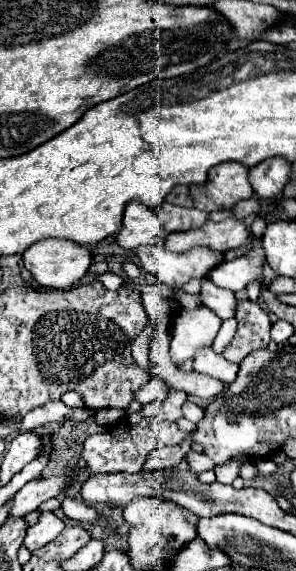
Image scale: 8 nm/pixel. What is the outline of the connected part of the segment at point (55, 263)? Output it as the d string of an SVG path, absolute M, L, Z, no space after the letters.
M41 240L23 252L23 264L45 288L69 288L91 264L87 248L69 240Z

